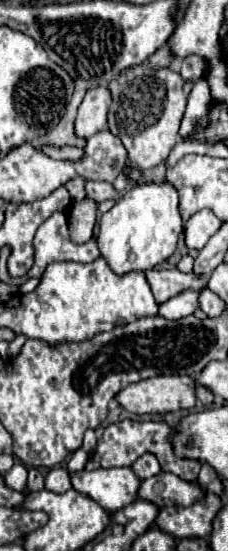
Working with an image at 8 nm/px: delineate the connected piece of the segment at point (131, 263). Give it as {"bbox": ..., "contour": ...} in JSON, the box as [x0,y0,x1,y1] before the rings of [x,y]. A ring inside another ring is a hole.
{"bbox":[97,182,183,276],"contour":[[[149,182],[133,186],[101,216],[97,244],[109,268],[121,276],[131,270],[145,272],[165,262],[175,252],[181,232],[183,218],[179,212],[177,190],[169,182]]]}

